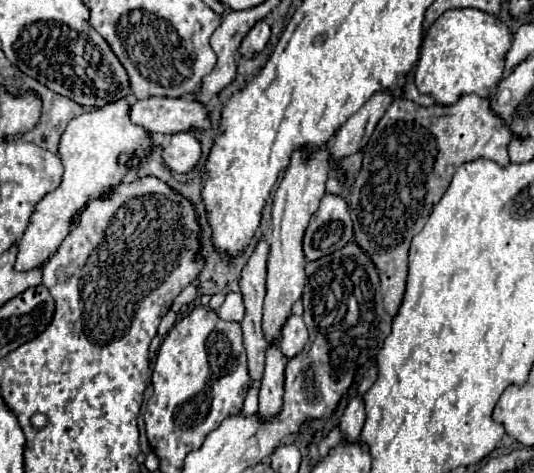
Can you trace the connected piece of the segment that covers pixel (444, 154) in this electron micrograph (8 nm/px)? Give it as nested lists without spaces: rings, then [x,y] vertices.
[[[464,95],[452,105],[432,105],[432,107],[422,107],[410,99],[396,99],[392,105],[386,109],[384,117],[378,121],[368,145],[364,147],[364,159],[362,159],[362,169],[356,175],[352,195],[350,195],[350,213],[354,221],[354,237],[356,243],[372,257],[380,281],[382,281],[382,293],[384,293],[384,307],[390,317],[396,317],[404,291],[406,291],[406,275],[408,275],[408,247],[414,235],[418,235],[430,213],[432,207],[442,199],[446,193],[452,175],[462,163],[486,157],[496,161],[498,165],[510,163],[508,157],[508,143],[512,139],[512,133],[494,113],[490,107],[490,97],[480,97],[480,95]]]

